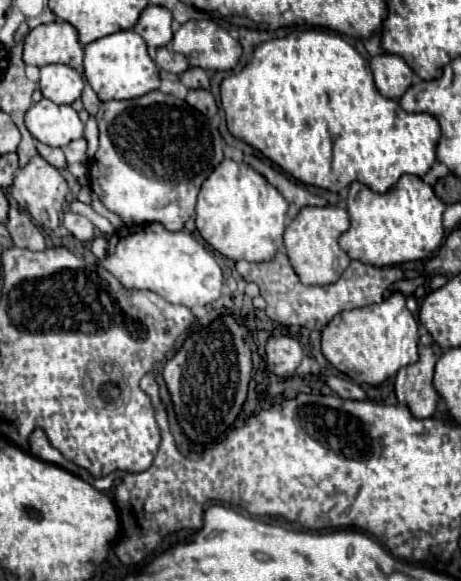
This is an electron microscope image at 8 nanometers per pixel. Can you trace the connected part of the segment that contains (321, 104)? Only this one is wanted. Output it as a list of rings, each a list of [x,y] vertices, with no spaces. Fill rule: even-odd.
[[[308,29],[308,31],[300,31],[300,33],[292,33],[280,39],[270,39],[262,45],[256,47],[250,63],[240,71],[234,73],[230,77],[226,77],[220,85],[220,99],[222,99],[222,107],[226,113],[226,123],[228,129],[234,137],[250,143],[252,147],[256,147],[258,151],[262,151],[270,161],[274,161],[276,165],[280,165],[286,173],[290,173],[294,179],[306,183],[306,185],[316,185],[316,187],[324,187],[328,191],[340,191],[344,187],[348,187],[354,181],[364,183],[366,187],[370,187],[376,193],[384,193],[388,191],[404,173],[412,173],[418,177],[424,177],[428,173],[428,169],[434,165],[436,161],[436,145],[440,139],[440,125],[436,121],[436,117],[428,115],[428,113],[406,113],[398,101],[382,97],[374,85],[374,77],[368,69],[368,61],[352,47],[348,45],[340,35],[332,35],[326,31],[318,31],[318,29]]]

